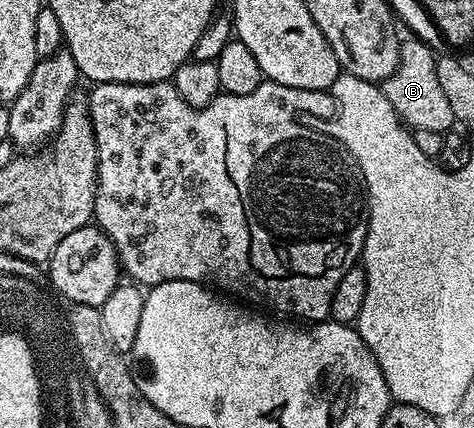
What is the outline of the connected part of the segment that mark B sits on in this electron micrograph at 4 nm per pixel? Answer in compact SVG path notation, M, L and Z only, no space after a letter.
M412 36L407 38L407 41L405 39L399 45L400 62L397 70L383 81L383 92L402 123L407 127L436 130L444 134L453 129L456 117L448 96L444 93L444 88L436 75L436 54L423 41Z

